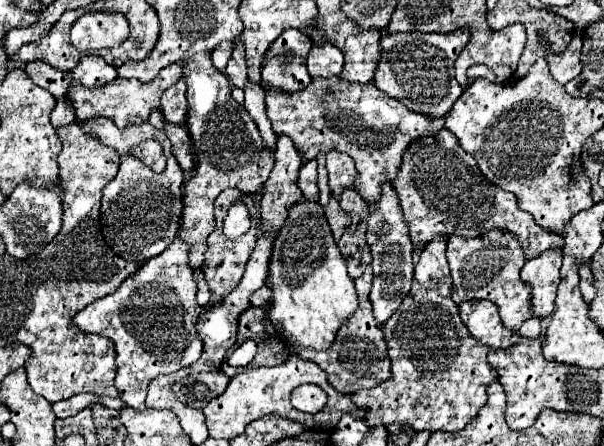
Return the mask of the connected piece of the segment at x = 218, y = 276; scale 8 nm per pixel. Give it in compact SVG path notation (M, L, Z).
M217 226L209 234L209 248L205 252L205 262L201 266L205 280L209 284L209 290L215 300L225 298L233 288L239 284L245 264L249 260L251 250L255 248L257 242L257 226L251 226L249 232L233 242L229 242L221 226Z

